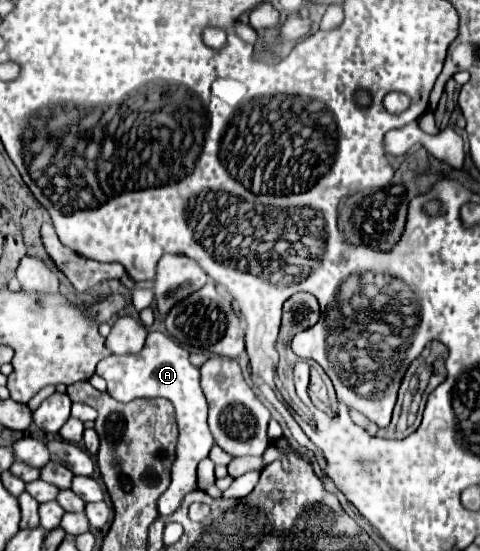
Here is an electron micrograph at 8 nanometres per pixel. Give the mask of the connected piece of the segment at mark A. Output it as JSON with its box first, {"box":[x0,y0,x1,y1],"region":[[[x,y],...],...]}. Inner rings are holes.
{"box":[97,332,215,514],"region":[[[149,332],[147,342],[139,354],[123,354],[123,356],[107,356],[97,364],[97,374],[107,382],[107,392],[119,402],[131,402],[135,398],[167,398],[171,400],[177,416],[179,438],[175,450],[175,462],[171,468],[171,484],[159,496],[157,510],[159,514],[173,514],[177,504],[181,504],[183,496],[197,488],[195,472],[201,460],[208,457],[215,444],[207,423],[207,402],[203,390],[199,386],[199,368],[189,362],[189,350],[178,340],[163,334]]]}

